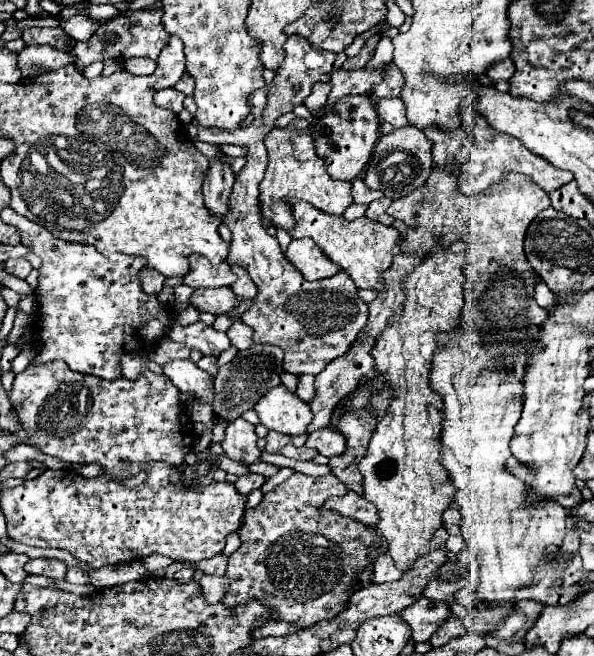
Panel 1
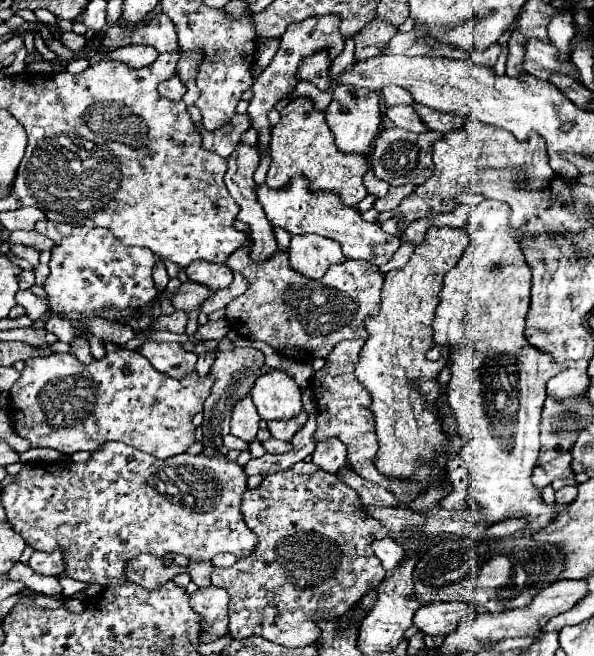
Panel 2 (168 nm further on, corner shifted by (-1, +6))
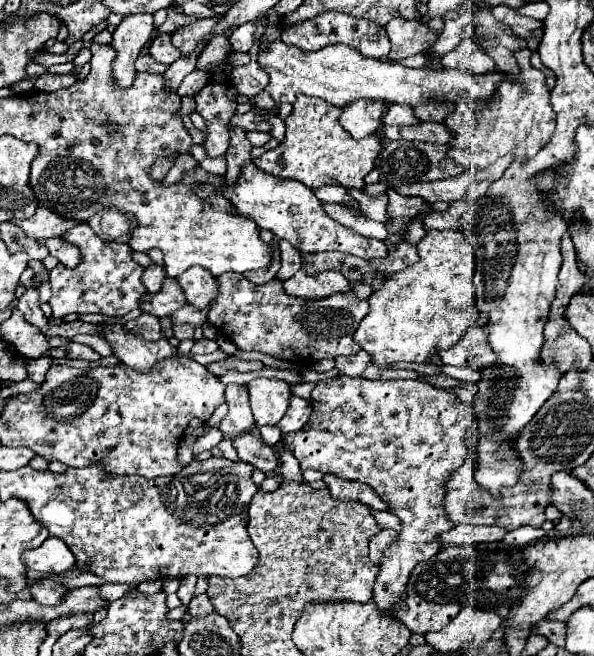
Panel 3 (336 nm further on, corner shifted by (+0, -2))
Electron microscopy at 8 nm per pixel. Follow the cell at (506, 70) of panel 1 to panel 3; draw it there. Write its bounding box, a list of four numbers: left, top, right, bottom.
[441,40,495,74]

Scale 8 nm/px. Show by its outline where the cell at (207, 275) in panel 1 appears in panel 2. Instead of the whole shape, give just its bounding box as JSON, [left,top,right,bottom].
[186,262,232,290]

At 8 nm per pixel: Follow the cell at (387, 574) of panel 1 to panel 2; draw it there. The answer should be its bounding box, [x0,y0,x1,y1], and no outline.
[372,536,404,572]

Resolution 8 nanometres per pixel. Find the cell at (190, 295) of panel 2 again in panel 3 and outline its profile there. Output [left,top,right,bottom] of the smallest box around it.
[141,278,187,318]

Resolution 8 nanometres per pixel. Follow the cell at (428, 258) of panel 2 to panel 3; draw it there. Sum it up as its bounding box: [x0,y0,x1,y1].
[353,230,479,370]

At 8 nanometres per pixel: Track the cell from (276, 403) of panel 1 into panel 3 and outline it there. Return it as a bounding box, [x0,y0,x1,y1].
[247,378,291,426]

